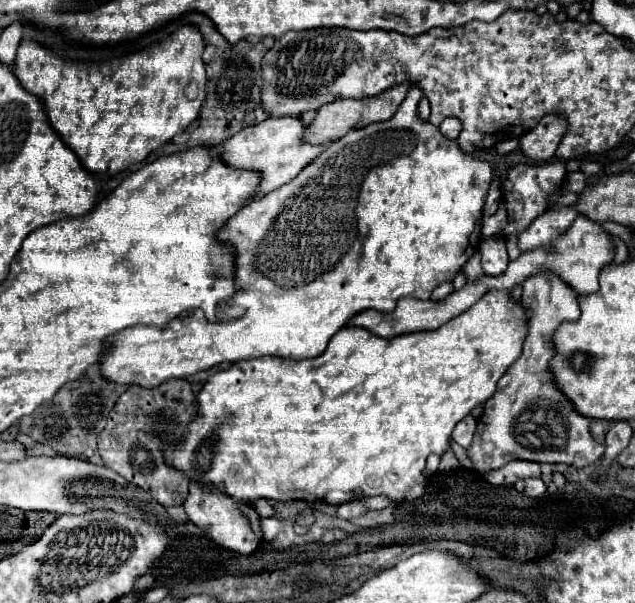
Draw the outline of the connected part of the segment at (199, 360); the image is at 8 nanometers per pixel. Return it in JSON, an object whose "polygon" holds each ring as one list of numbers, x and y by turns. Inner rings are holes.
{"polygon":[[411,88,395,112,393,118,387,122,369,124,365,128,351,130,343,138,335,140,327,150,323,150,301,174,297,174,289,184,279,186,277,190,259,196,255,200,249,200,237,216,229,218,227,226,217,232,217,240,223,244,229,244,233,248,235,256,235,272,233,280,237,286,237,292,221,302,217,306,215,322,209,322,201,310,189,310,177,316,175,320,163,324,163,326,133,326,127,328,115,336,109,336,103,342,103,356,99,360,99,372,105,380,117,382,117,384,137,384,143,388,155,388,161,382,169,378,185,378,191,374,197,374,201,370,207,370,221,362,237,362,245,358,257,358,257,356,279,356,289,360,309,360,321,356,321,352,327,348,327,342,331,336,341,330,349,318,363,310,379,310,379,312,393,312,397,306,397,300,401,296,413,296,419,300,429,300,435,286,441,282,449,282,455,278,455,274,463,268,463,264,479,250,481,240,481,218,483,218,483,204,485,196,491,184,491,166,487,162,479,162,473,156,467,156,461,152,459,144,455,140,447,140,437,126,429,122,421,122,417,116,417,104,423,98,419,88]]}

